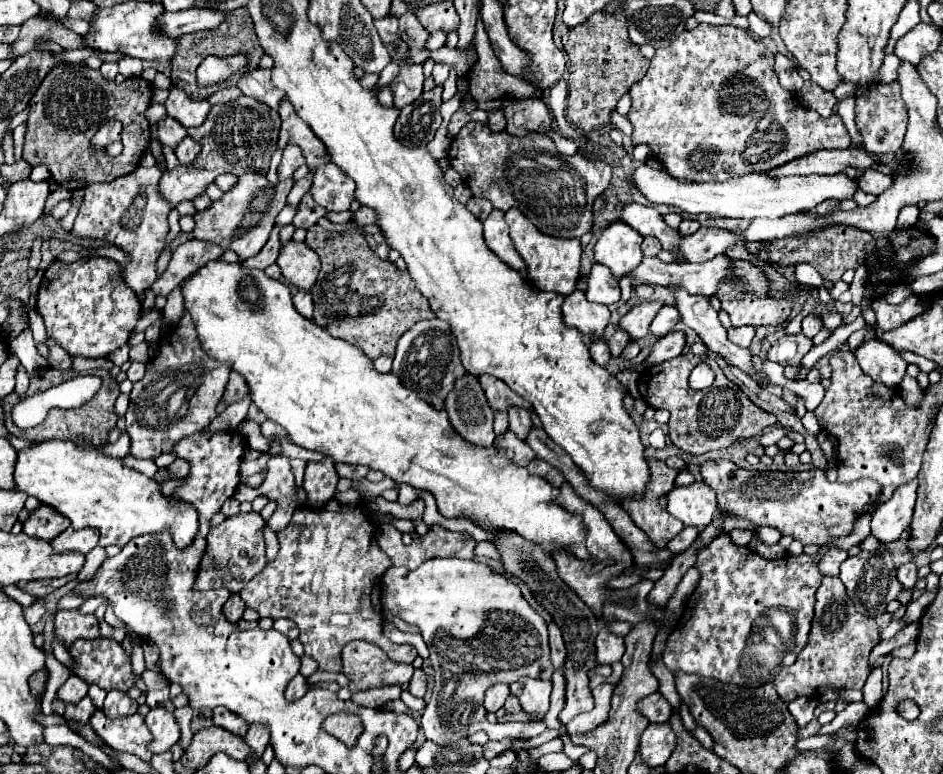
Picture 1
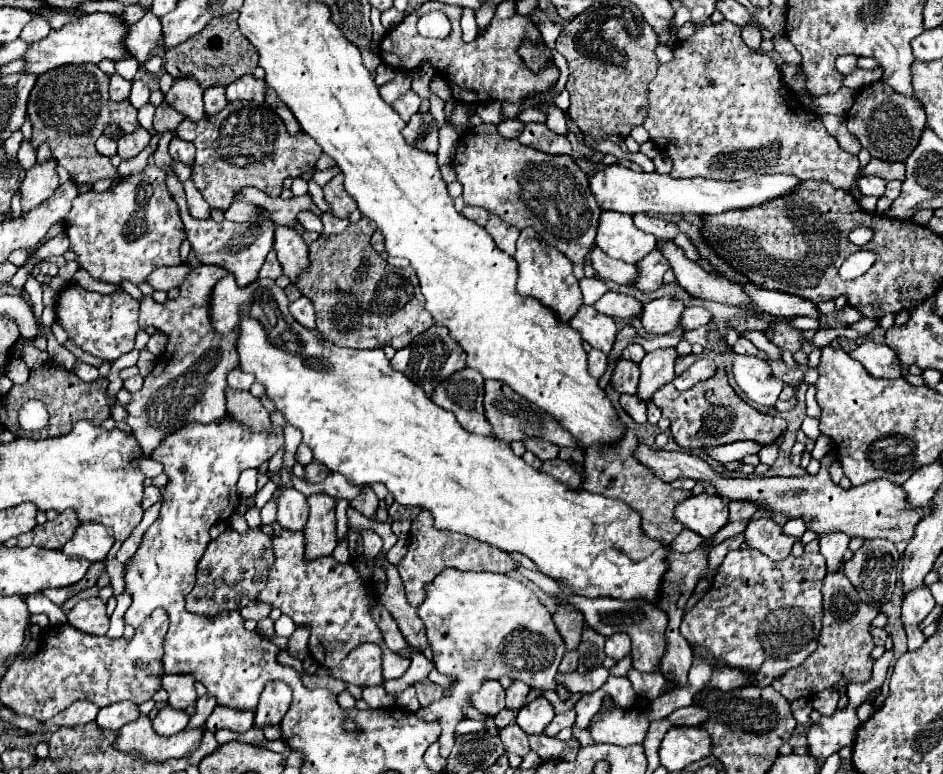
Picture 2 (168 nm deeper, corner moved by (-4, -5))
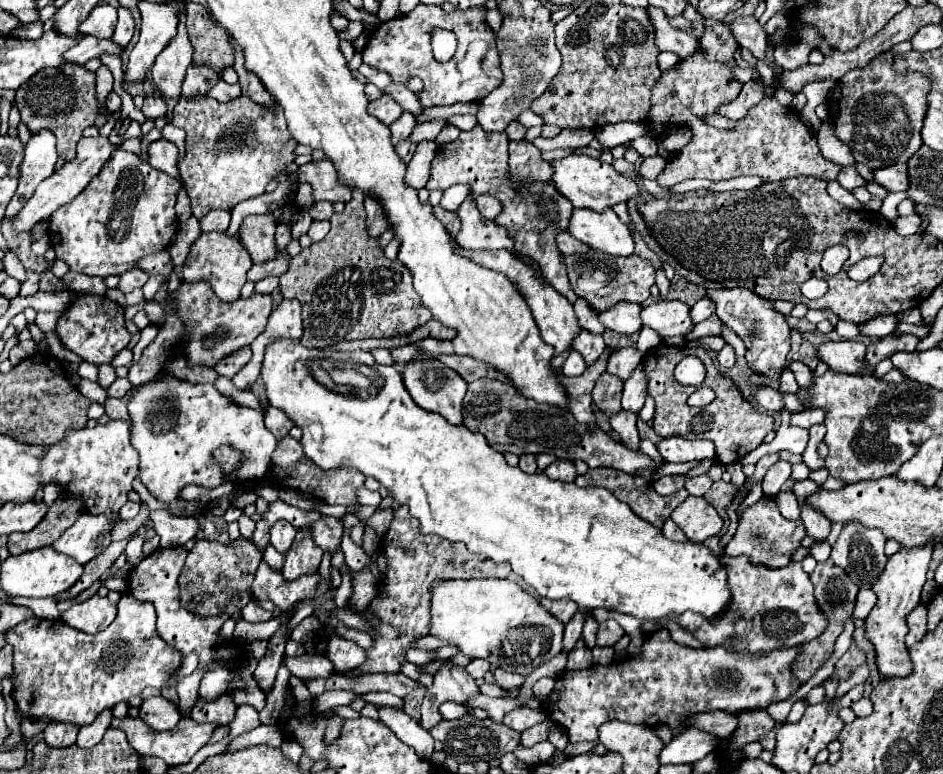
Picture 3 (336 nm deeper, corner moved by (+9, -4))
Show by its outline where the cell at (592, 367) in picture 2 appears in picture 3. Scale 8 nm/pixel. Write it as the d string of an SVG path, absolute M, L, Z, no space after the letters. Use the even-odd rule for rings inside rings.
M573 350L573 352L567 356L567 360L565 360L561 372L563 372L565 376L581 376L583 370L585 370L583 358L581 358L581 354L577 354L577 352Z

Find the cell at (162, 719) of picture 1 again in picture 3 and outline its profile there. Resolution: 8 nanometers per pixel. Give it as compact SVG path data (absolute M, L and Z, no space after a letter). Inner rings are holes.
M151 696L143 700L139 708L139 718L153 730L165 732L165 730L171 730L181 720L181 714L171 700L163 696Z

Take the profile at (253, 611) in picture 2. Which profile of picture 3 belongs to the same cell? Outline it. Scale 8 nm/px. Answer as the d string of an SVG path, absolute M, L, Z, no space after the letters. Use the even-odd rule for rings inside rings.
M251 600L251 602L241 610L241 618L247 620L247 622L265 622L265 620L271 620L271 618L273 618L273 612L263 610L261 606L255 604L255 600Z

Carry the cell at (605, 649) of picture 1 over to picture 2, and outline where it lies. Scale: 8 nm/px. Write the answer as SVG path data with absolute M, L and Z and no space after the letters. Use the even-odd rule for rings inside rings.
M614 633L610 637L606 637L606 655L612 657L614 661L620 661L628 655L630 651L630 637L626 633Z

